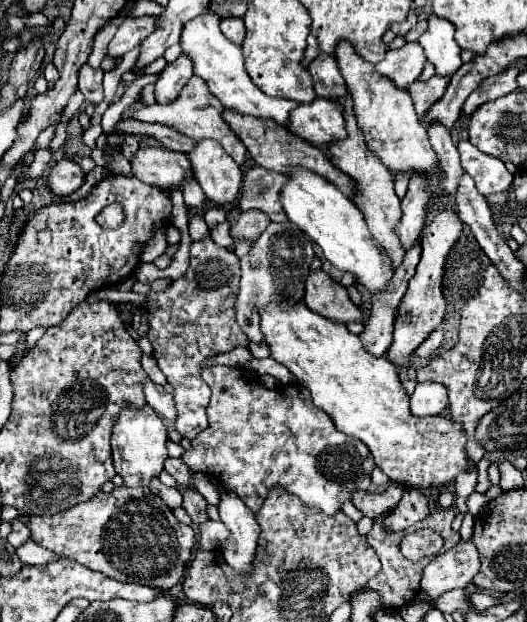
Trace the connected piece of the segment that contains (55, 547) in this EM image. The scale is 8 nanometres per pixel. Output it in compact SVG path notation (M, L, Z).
M143 405L141 409L133 409L133 407L123 409L117 415L113 425L111 449L113 449L113 461L115 461L117 473L123 475L125 485L119 489L113 489L111 493L97 493L87 503L79 503L57 515L29 517L27 527L31 529L31 539L41 547L53 553L59 553L63 557L69 557L85 565L87 569L99 571L111 579L117 579L123 583L141 583L141 585L151 585L161 589L175 587L183 579L185 567L191 559L191 551L195 547L195 531L193 527L179 523L163 499L149 493L149 481L163 471L163 463L167 459L165 441L167 441L167 429L149 405Z

